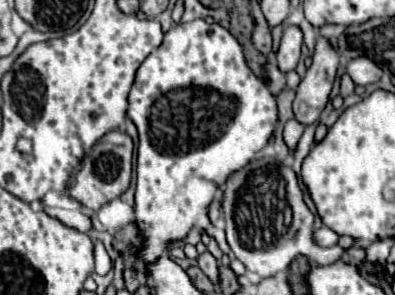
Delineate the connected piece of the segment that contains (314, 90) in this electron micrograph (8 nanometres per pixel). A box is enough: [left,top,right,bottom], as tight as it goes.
[293,36,339,120]

